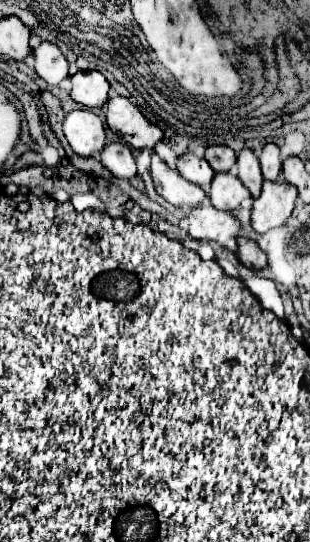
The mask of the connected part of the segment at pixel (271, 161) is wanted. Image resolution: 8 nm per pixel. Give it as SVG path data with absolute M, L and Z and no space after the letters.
M274 143L264 145L262 153L260 153L260 167L262 167L262 175L268 181L276 181L280 177L282 171L282 161L280 161L280 149Z

